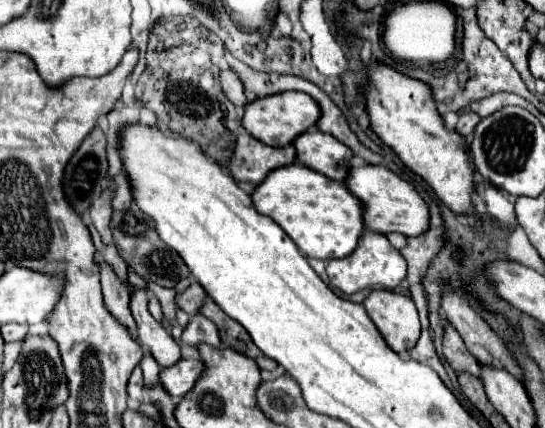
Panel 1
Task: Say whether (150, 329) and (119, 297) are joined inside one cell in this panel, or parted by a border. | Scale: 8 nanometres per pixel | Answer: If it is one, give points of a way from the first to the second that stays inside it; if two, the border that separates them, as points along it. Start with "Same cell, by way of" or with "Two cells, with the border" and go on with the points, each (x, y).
Two cells, with the border (131, 295), (129, 306), (134, 321), (137, 325), (137, 338)

